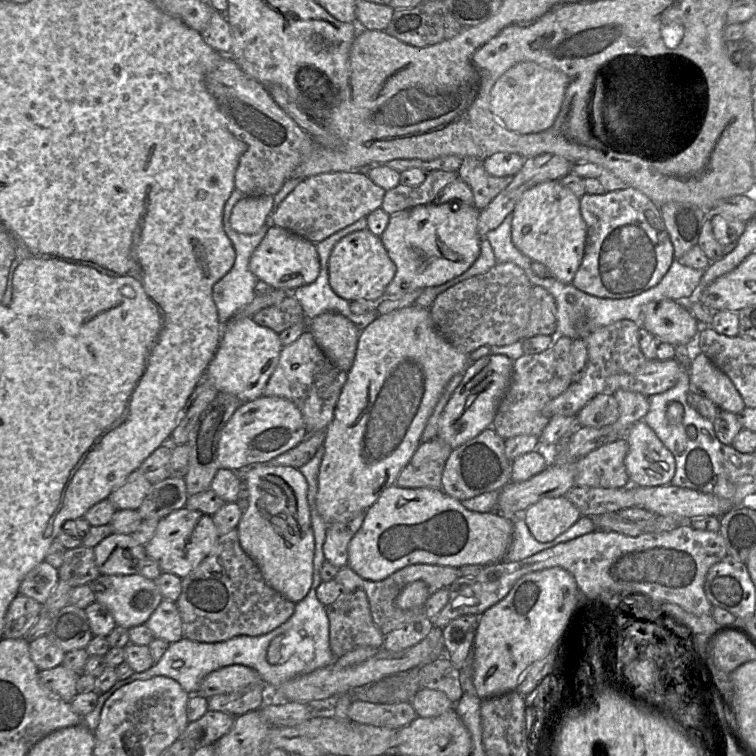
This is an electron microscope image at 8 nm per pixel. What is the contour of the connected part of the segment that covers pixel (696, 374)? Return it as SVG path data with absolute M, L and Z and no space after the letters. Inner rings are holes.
M694 351L689 365L692 387L710 399L720 410L739 414L744 401L731 379L704 353Z

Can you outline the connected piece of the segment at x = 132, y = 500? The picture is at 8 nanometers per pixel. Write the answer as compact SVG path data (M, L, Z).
M137 469L108 497L117 510L138 510L149 493L152 484Z

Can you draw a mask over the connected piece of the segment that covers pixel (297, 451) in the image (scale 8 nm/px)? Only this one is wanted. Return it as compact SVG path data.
M325 430L309 431L297 446L278 455L268 463L260 464L290 466L298 469L314 457L318 448L323 445L325 438Z

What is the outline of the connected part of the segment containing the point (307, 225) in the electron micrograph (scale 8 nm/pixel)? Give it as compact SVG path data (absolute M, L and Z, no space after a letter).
M343 171L318 174L302 180L288 194L274 212L273 223L318 243L380 208L385 193L386 190L360 173Z

